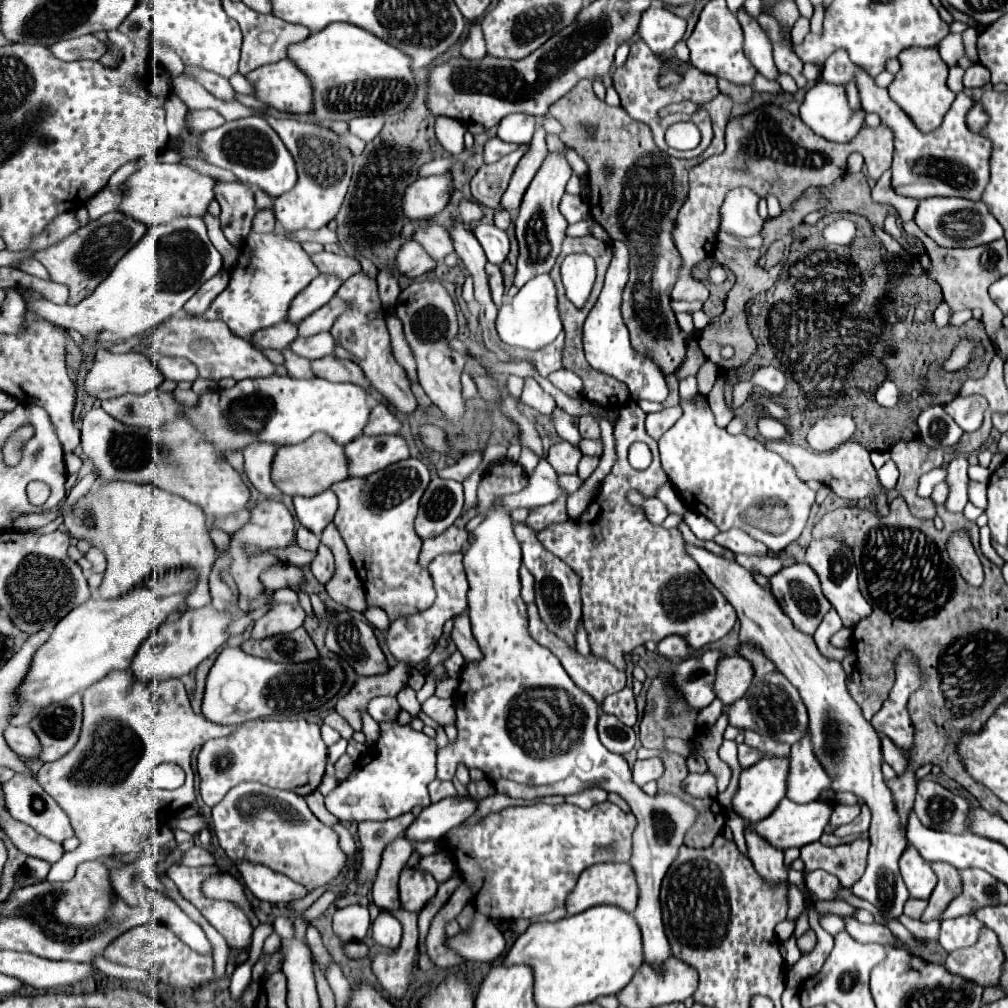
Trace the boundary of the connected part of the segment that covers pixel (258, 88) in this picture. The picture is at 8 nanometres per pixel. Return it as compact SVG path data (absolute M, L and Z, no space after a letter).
M291 60L267 64L245 78L253 86L253 96L265 106L289 114L311 112L311 84Z

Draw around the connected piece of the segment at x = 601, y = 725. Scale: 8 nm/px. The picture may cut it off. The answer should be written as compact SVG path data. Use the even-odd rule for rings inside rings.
M603 712L599 716L597 730L599 730L599 738L601 738L603 746L609 752L627 754L635 746L635 732L633 732L633 728L625 726L617 716L611 716L611 714Z

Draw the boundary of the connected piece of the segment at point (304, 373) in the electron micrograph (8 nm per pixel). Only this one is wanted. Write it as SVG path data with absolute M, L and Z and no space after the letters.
M289 348L283 350L283 356L285 356L285 368L289 370L291 376L295 376L295 378L315 378L315 374L311 372L311 364L309 364L307 358L293 356L293 352Z

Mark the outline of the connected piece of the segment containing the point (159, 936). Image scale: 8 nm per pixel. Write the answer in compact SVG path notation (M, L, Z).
M155 920L135 926L119 938L115 938L115 942L103 950L103 956L115 964L149 970L163 984L169 984L173 988L197 988L205 982L211 982L213 978L213 958L199 956L197 952L187 948L187 944L183 944L179 938L175 938L175 934L169 928Z

